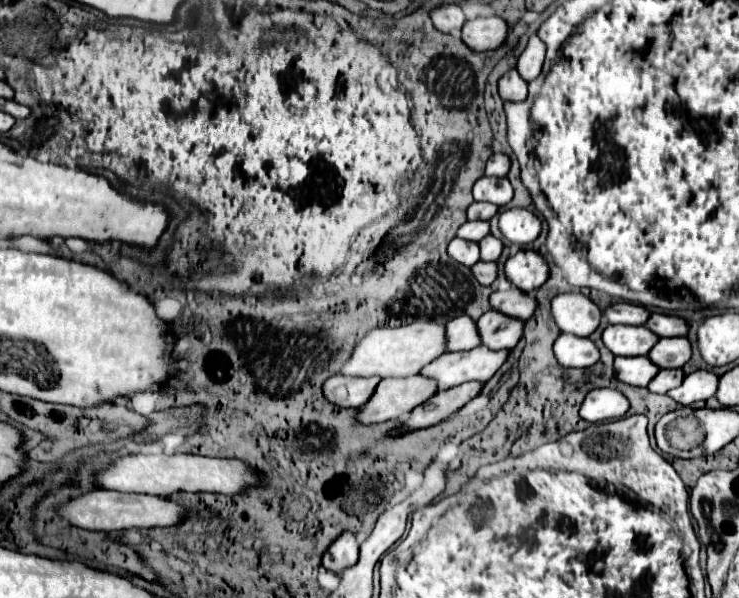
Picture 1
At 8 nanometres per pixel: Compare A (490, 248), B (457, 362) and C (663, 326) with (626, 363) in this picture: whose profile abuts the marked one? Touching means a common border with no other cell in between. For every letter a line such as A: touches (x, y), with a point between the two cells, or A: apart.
A: apart
B: apart
C: apart

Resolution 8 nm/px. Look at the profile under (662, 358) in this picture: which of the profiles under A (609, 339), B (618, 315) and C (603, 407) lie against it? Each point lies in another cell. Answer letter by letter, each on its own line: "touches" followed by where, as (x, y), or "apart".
A: touches (653, 346)
B: apart
C: apart

